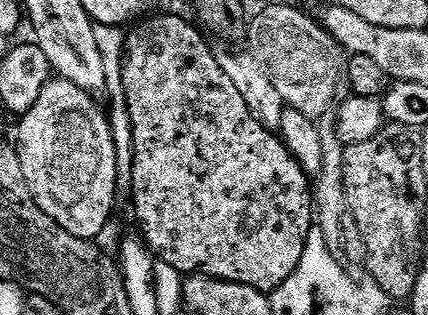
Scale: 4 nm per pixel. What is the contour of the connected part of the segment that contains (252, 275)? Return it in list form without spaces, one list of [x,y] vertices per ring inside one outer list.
[[[159,16],[148,24],[142,24],[127,40],[127,61],[123,64],[123,92],[127,95],[127,116],[131,119],[131,140],[135,143],[135,157],[131,160],[131,200],[135,203],[135,216],[139,219],[138,231],[152,253],[180,274],[212,276],[270,294],[287,281],[293,270],[297,270],[301,254],[305,254],[313,227],[312,181],[280,137],[251,112],[230,81],[224,65],[215,61],[210,46],[203,41],[204,33],[198,27],[195,29],[189,21],[179,16]]]

